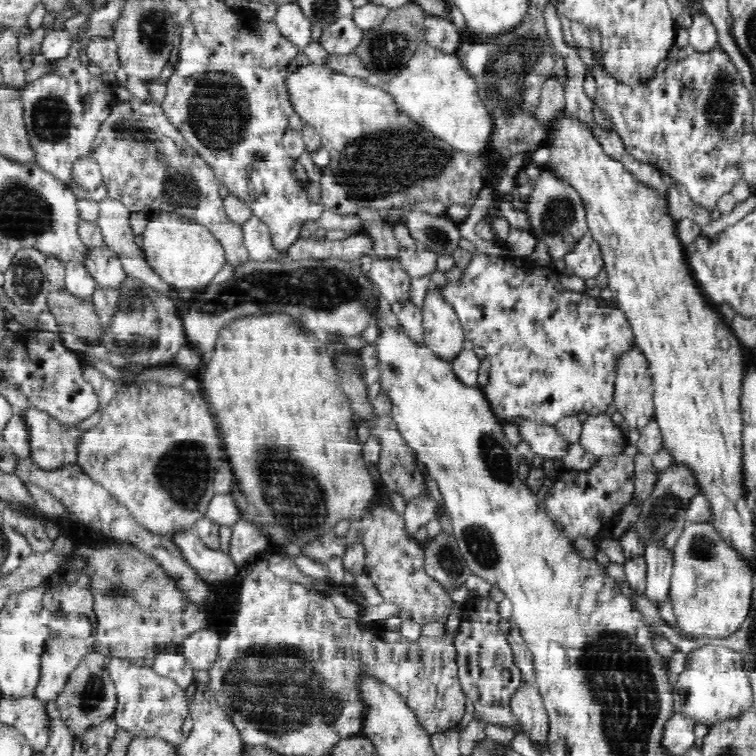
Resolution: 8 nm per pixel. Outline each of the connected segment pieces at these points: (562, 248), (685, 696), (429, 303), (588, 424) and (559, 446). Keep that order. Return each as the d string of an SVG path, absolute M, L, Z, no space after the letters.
M543 169L524 209L530 223L530 231L538 242L548 247L551 258L562 258L570 248L580 240L580 236L589 230L586 205L576 191L567 182L560 179L551 170Z
M704 644L686 654L686 666L672 686L673 712L694 719L696 723L711 725L748 710L753 704L753 688L749 667L729 646Z
M434 287L425 293L421 308L424 327L423 342L442 360L451 361L462 349L465 334L454 305L447 301L441 290L440 287Z
M605 414L589 416L581 423L579 444L595 458L619 455L627 445L625 434Z
M526 418L513 419L511 423L518 429L518 435L520 435L521 442L529 444L532 451L537 455L548 459L557 459L565 454L568 443L558 436L558 433L554 431L552 425L542 425L541 423Z

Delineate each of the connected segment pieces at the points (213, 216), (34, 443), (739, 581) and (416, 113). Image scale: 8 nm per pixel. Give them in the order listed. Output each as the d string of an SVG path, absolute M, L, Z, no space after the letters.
M132 95L130 100L120 100L116 102L112 107L111 115L108 116L106 120L101 124L96 138L92 142L92 148L90 148L90 157L94 159L94 162L97 162L100 165L103 182L106 191L109 192L109 196L115 198L116 200L121 200L133 213L135 212L145 212L153 214L162 210L162 212L176 212L176 214L184 214L184 216L190 216L192 220L196 220L198 224L202 224L208 227L208 230L211 230L217 238L220 239L222 246L225 248L227 263L231 264L234 268L244 266L248 262L252 261L249 250L245 245L244 231L243 227L240 225L234 225L233 222L229 219L227 215L223 200L220 198L218 193L220 190L219 183L216 181L216 177L212 174L212 169L206 164L206 161L202 160L202 157L197 153L195 148L192 148L186 141L185 138L180 134L180 131L176 130L172 123L168 120L166 113L163 111L163 108L160 104L153 102L151 100L141 100L136 96Z
M26 406L14 409L14 414L26 426L31 458L44 470L54 470L71 463L77 463L80 444L88 432L67 428L47 416L46 412Z
M709 523L686 524L672 549L669 598L679 626L690 638L726 638L746 618L755 585L746 563Z
M423 42L385 88L400 113L454 151L474 155L489 150L493 130L491 116L475 78L464 70L456 54L445 54Z

